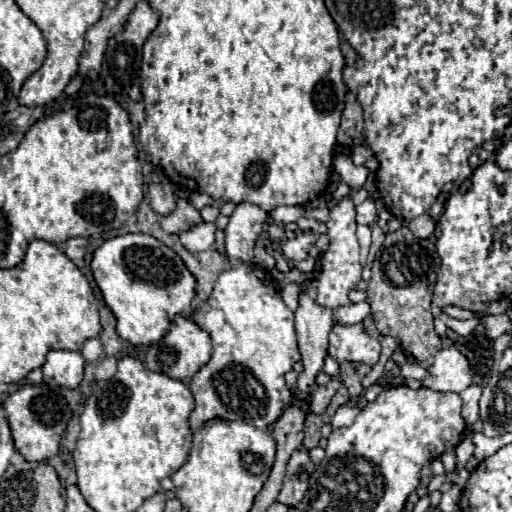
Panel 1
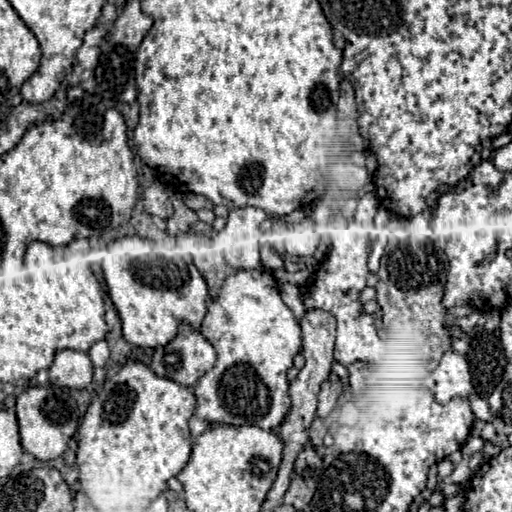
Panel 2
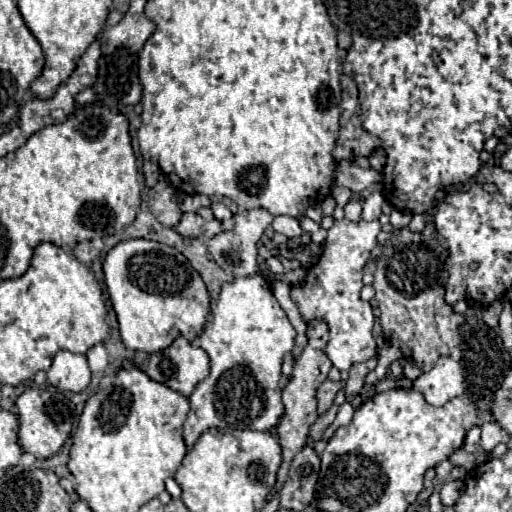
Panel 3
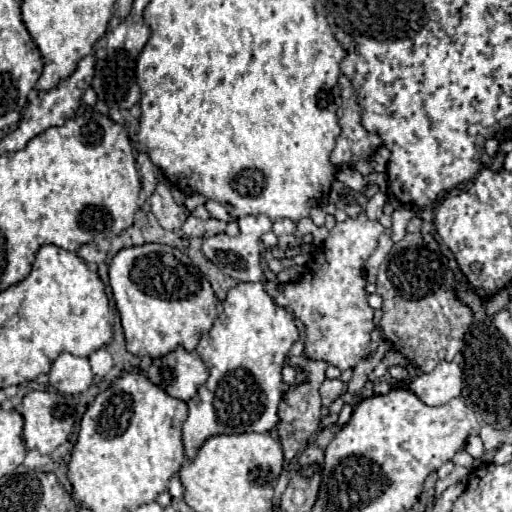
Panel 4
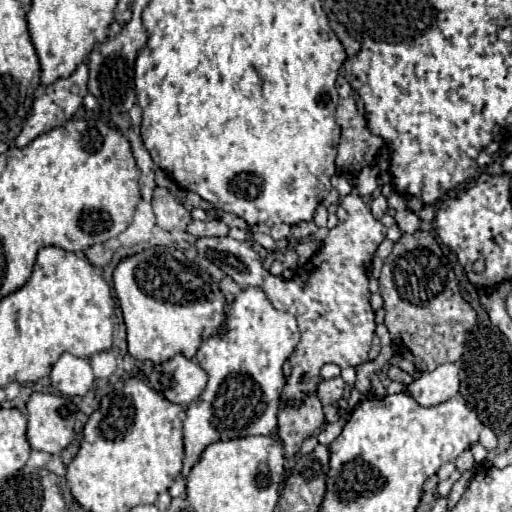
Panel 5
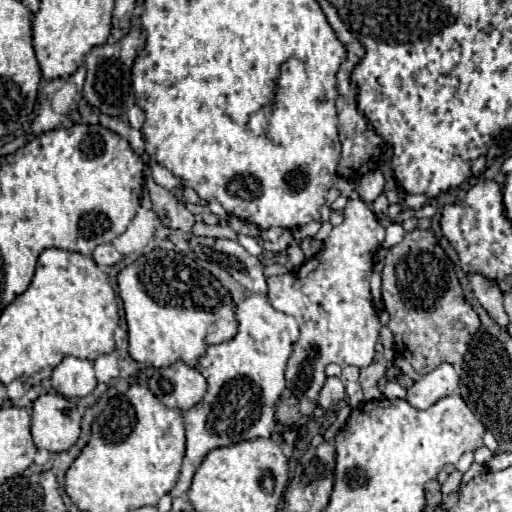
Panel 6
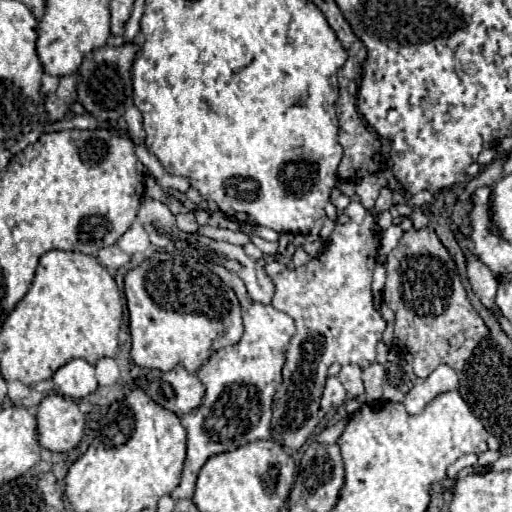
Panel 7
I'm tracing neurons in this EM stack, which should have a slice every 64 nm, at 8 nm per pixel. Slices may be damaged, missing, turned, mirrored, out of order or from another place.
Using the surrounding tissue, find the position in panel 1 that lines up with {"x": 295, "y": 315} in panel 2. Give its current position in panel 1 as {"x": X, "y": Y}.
{"x": 291, "y": 315}

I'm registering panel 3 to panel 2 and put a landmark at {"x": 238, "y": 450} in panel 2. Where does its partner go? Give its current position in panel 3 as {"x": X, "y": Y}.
{"x": 234, "y": 450}

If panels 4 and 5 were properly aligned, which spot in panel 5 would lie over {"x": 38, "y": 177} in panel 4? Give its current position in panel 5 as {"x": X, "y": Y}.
{"x": 38, "y": 177}

